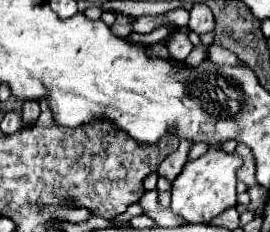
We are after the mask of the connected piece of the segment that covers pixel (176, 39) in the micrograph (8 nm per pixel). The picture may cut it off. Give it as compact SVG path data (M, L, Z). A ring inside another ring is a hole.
M177 30L175 34L169 34L165 38L165 46L175 60L185 60L189 56L189 52L193 50L193 44L189 42L189 38L183 30Z

